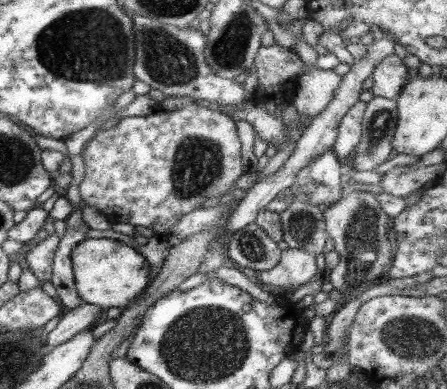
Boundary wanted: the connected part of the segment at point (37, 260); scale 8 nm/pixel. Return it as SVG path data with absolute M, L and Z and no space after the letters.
M49 229L40 237L40 242L31 247L25 257L28 268L42 283L51 280L51 266L59 241L59 236Z

